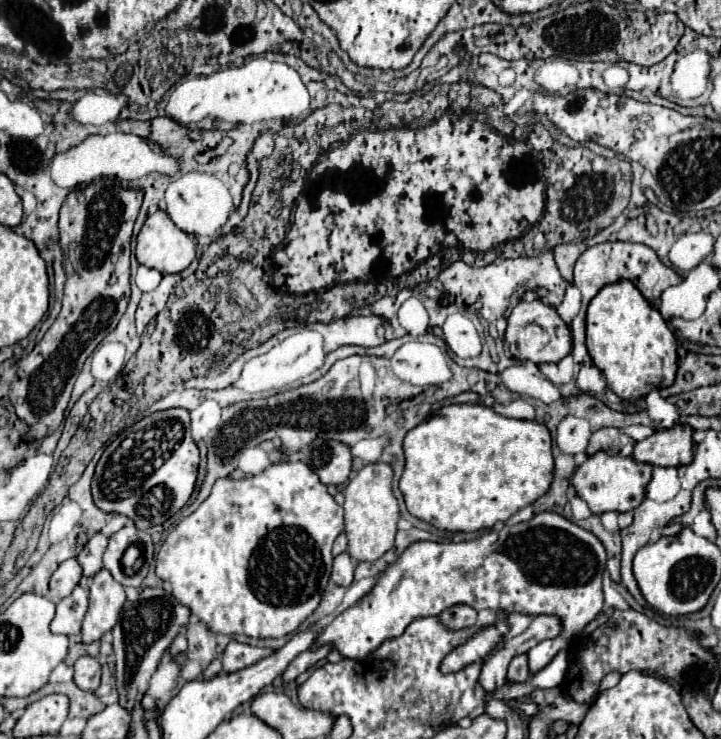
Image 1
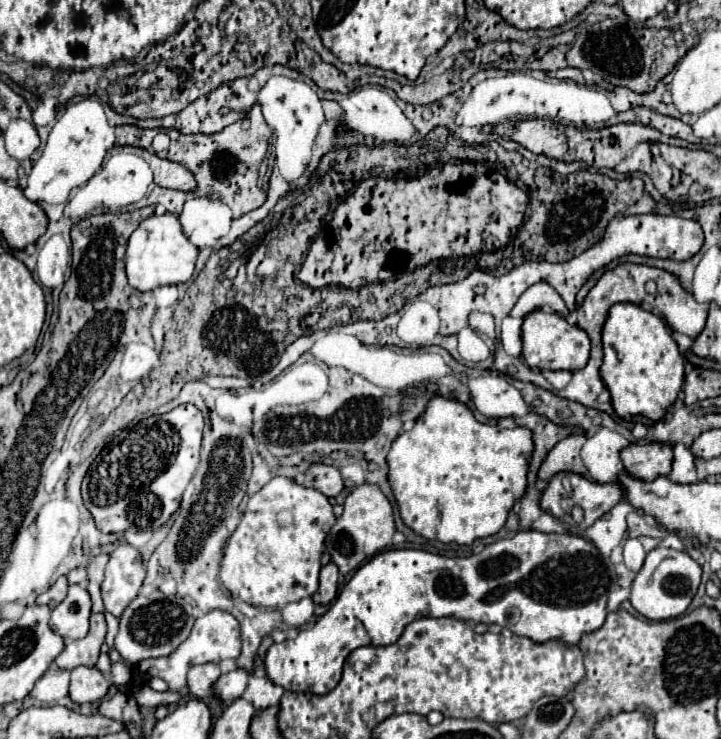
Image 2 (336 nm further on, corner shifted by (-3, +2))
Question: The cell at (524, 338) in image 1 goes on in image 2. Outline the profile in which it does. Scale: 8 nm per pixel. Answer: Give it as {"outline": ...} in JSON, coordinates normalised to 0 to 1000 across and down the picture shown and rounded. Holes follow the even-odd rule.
{"outline":[[[742,419],[725,436],[725,487],[736,498],[748,501],[806,501],[817,487],[817,455],[806,444],[786,438],[775,425],[756,425],[750,419]]]}

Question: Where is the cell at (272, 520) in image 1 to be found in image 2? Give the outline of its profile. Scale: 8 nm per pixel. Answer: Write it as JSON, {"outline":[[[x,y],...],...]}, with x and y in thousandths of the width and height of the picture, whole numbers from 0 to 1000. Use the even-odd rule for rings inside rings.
{"outline":[[[393,644],[379,647],[356,668],[345,674],[334,706],[326,717],[326,725],[320,725],[312,739],[307,774],[304,774],[307,790],[318,798],[318,804],[331,806],[343,817],[362,823],[381,823],[381,825],[390,825],[401,815],[434,806],[434,801],[442,793],[448,733],[462,709],[465,709],[462,687],[445,666],[434,660],[420,660],[409,650]]]}

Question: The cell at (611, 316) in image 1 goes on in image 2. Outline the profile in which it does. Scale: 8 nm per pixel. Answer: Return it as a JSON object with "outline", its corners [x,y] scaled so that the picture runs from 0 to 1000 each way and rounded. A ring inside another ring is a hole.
{"outline":[[[872,409],[853,411],[836,444],[836,476],[834,512],[847,530],[853,560],[864,568],[892,563],[900,568],[895,574],[914,571],[947,525],[950,495],[950,484],[942,476],[922,433]]]}

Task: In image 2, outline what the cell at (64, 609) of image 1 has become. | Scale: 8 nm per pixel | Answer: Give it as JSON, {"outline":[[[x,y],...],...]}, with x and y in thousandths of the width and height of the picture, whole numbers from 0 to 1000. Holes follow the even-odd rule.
{"outline":[[[110,790],[96,793],[93,809],[71,828],[71,853],[87,861],[90,866],[115,863],[123,853],[123,831],[126,831],[126,809],[121,798]]]}

